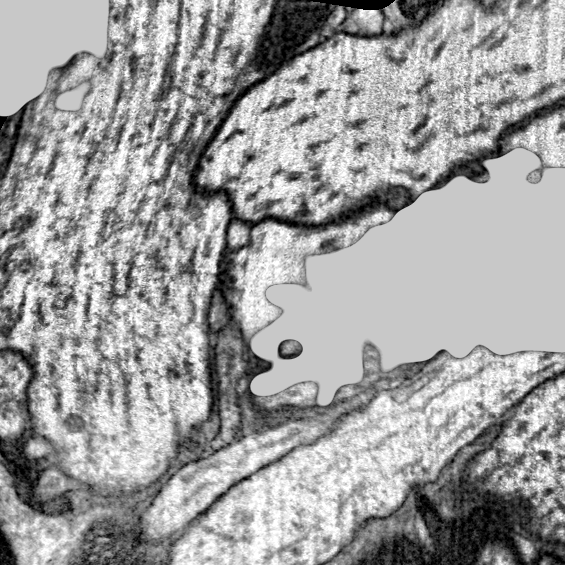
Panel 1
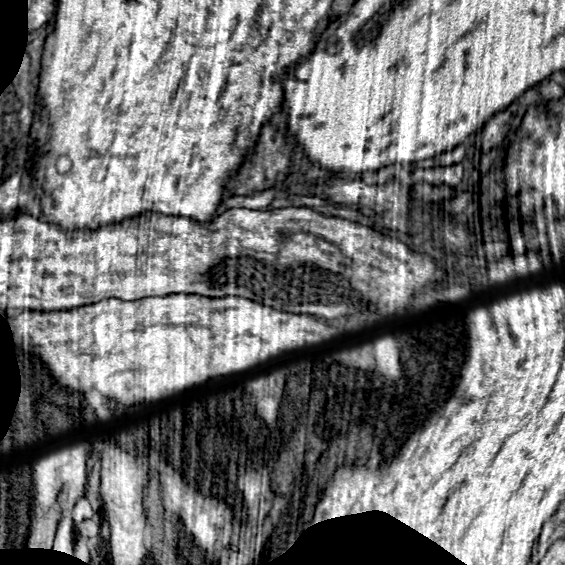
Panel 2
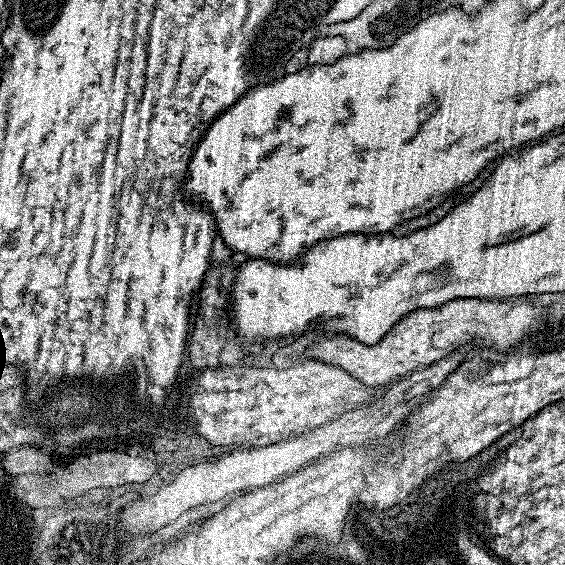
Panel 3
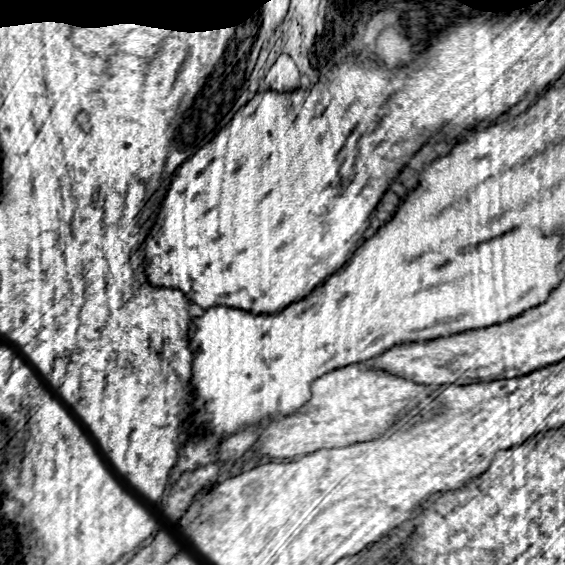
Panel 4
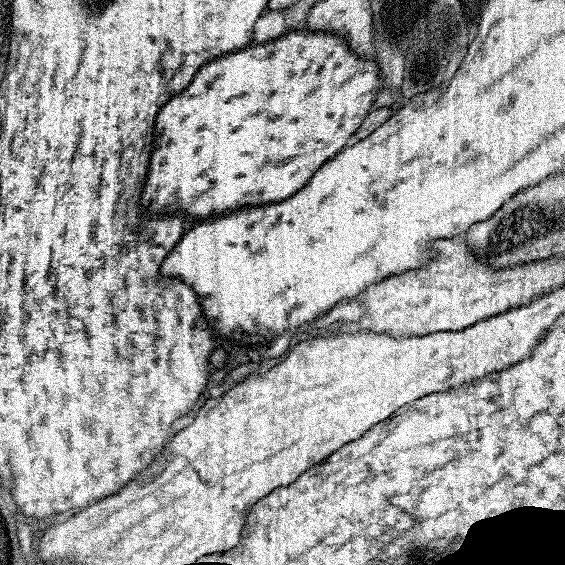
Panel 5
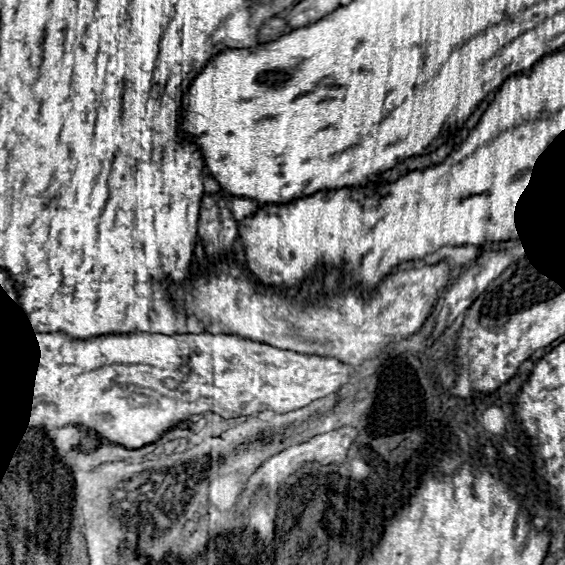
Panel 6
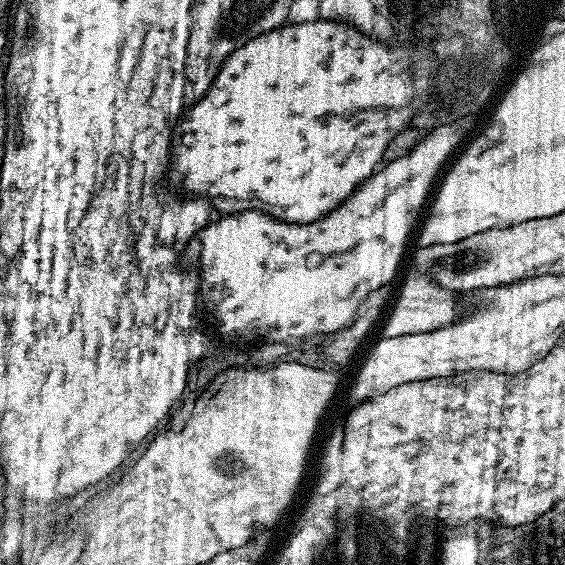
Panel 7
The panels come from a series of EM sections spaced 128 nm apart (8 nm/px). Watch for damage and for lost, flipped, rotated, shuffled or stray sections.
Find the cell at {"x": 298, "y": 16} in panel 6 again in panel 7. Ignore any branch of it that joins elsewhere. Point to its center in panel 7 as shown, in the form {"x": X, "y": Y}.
{"x": 348, "y": 4}

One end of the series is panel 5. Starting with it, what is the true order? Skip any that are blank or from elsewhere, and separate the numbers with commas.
5, 7, 4, 1, 3, 6, 2

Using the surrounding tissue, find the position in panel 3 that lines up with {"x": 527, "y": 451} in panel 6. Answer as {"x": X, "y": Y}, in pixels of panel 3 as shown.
{"x": 519, "y": 500}

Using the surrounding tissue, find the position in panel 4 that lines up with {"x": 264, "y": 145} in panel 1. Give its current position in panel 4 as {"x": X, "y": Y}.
{"x": 202, "y": 226}

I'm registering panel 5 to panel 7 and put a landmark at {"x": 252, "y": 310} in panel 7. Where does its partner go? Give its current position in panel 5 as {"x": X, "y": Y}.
{"x": 258, "y": 294}

